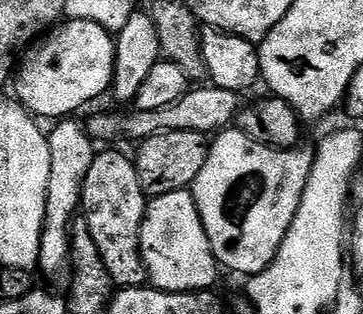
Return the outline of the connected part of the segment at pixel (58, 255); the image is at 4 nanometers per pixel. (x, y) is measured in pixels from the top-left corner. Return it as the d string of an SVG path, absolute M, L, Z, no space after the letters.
M72 117L57 122L53 131L47 132L50 145L50 185L46 185L46 217L44 232L40 238L39 270L52 275L69 266L68 249L70 232L82 204L80 194L86 181L86 173L90 173L90 165L94 165L94 157L98 154L97 144L91 139L83 122L75 123Z

